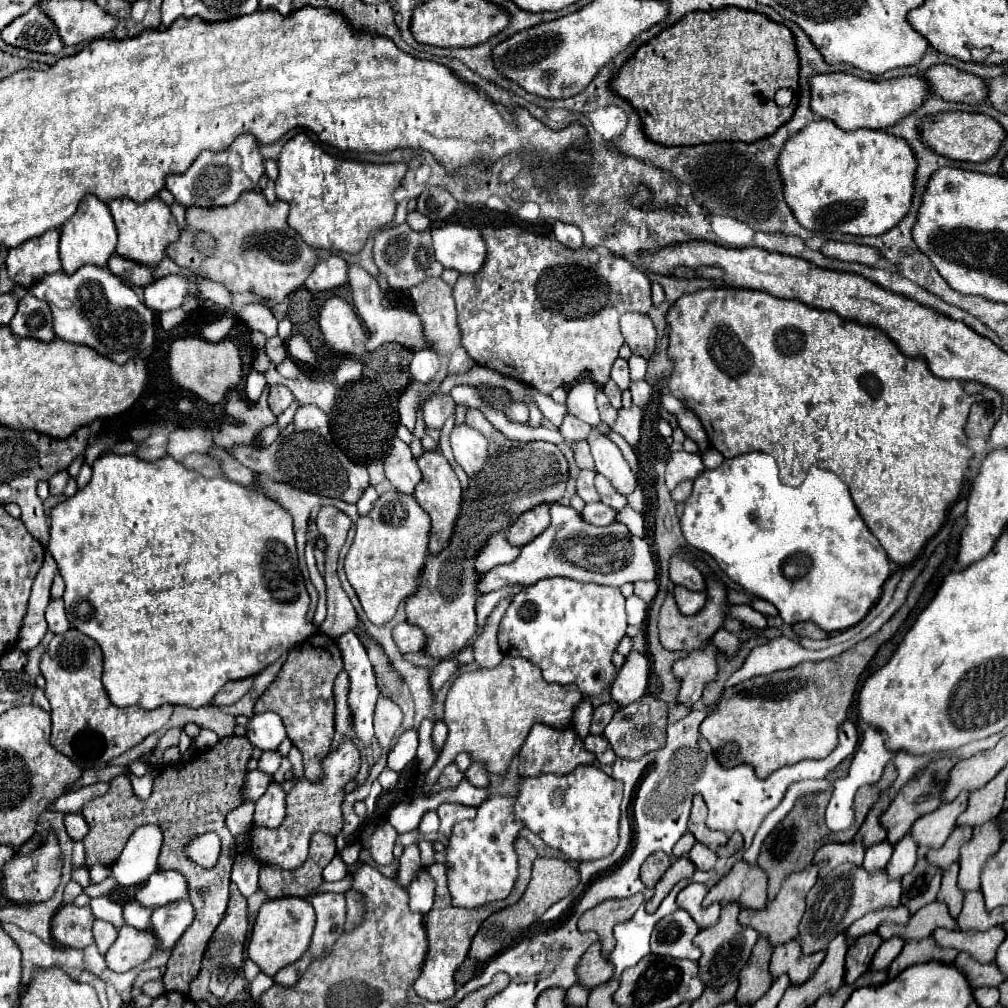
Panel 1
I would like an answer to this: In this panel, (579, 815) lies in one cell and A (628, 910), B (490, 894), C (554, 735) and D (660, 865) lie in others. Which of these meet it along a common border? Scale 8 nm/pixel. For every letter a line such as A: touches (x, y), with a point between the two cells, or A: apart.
A: apart
B: touches (514, 813)
C: touches (556, 774)
D: apart

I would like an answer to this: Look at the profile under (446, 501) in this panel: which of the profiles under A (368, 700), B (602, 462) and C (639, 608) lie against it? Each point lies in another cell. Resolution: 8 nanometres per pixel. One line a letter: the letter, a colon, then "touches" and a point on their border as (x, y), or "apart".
A: apart
B: apart
C: apart

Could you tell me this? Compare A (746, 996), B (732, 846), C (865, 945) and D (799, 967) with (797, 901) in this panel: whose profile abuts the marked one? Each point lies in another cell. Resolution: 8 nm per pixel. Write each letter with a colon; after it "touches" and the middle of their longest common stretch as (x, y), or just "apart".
A: touches (768, 939)
B: apart
C: apart
D: touches (785, 942)

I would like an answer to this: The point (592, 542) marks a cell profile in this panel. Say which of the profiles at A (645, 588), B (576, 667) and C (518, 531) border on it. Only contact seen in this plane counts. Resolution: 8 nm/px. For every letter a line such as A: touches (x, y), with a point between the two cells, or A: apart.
A: touches (644, 580)
B: touches (573, 579)
C: touches (543, 530)

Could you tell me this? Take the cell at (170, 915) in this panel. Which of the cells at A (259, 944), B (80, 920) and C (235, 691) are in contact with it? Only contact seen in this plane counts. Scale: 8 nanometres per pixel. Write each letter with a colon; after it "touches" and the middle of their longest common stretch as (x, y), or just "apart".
A: apart
B: apart
C: apart

